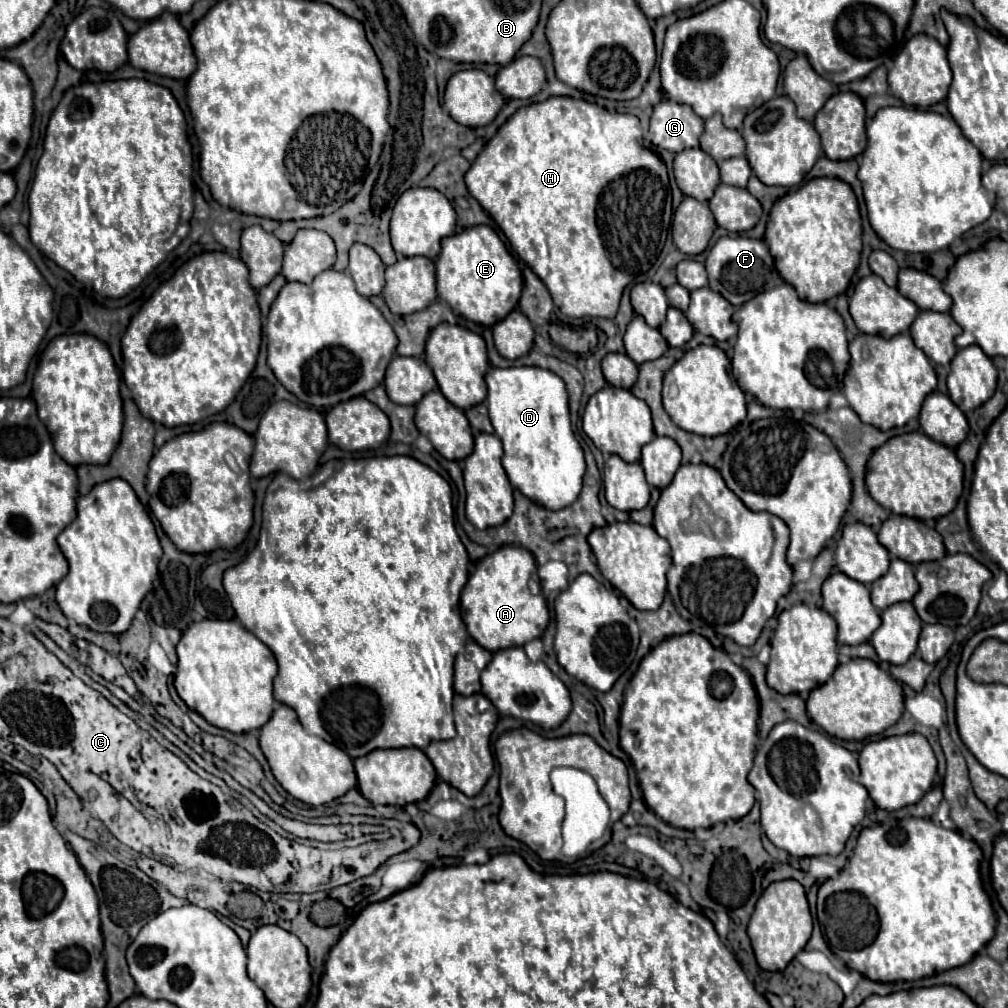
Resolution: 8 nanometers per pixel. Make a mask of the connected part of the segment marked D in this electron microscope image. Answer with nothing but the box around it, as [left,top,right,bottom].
[486,367,586,511]

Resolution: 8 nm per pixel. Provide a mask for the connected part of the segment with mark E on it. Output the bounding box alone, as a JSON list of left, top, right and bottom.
[436,225,522,327]

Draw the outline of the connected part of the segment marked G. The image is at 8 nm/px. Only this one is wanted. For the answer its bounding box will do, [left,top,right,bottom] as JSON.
[648,99,704,153]

